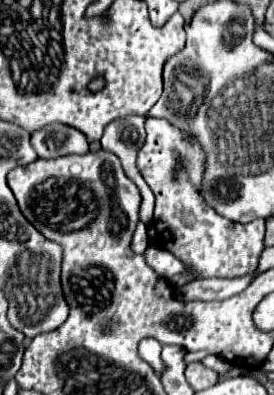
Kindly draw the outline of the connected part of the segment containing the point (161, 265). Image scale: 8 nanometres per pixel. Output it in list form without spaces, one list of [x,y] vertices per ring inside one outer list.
[[[149,245],[147,251],[143,253],[143,257],[147,257],[147,265],[153,271],[157,271],[157,275],[163,279],[169,279],[183,271],[183,263],[177,261],[177,257],[173,257],[169,251],[165,251],[157,245]]]

